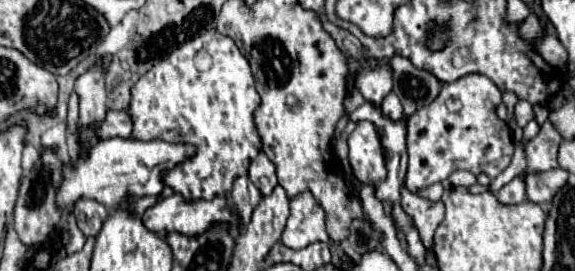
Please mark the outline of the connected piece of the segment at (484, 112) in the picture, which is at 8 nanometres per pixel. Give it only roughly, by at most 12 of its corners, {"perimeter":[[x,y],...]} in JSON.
{"perimeter":[[483,74],[443,84],[407,118],[417,194],[455,170],[499,176],[513,158]]}

